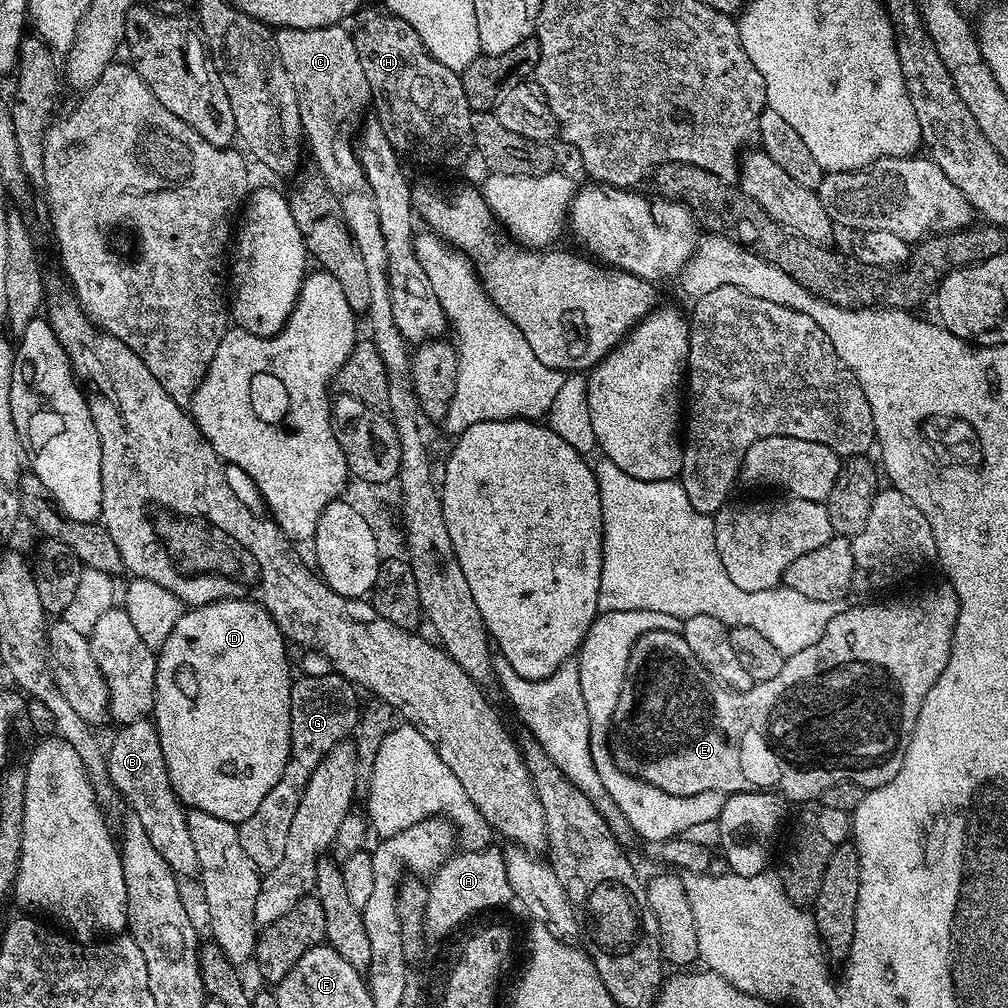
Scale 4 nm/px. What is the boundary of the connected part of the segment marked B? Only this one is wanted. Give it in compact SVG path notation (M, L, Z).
M145 718L121 724L115 730L116 737L113 738L112 745L107 745L106 748L108 778L113 789L124 795L132 807L129 808L131 815L136 816L138 822L142 822L154 850L158 850L158 854L166 858L177 877L195 877L200 871L198 853L194 850L194 842L190 838L185 809L176 797L176 791L168 777L155 723Z

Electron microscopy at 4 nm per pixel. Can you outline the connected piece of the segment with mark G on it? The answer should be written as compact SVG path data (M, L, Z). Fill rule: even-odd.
M333 670L321 676L301 675L293 683L290 694L290 754L286 770L282 770L282 778L274 782L270 794L262 798L258 810L250 814L250 818L239 821L238 842L242 842L242 850L246 850L246 858L254 862L261 873L274 870L278 862L282 862L282 854L286 854L286 841L290 839L290 822L294 822L294 810L298 810L298 802L302 802L302 794L306 790L306 782L310 782L310 774L322 762L322 758L336 744L347 741L350 733L360 721L361 705L356 704L357 685Z

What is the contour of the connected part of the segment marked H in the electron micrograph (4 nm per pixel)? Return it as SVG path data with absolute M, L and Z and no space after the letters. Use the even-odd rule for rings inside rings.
M369 6L367 8L361 8L354 17L354 23L356 28L352 32L352 41L354 46L358 50L358 58L362 62L362 70L366 70L366 82L372 88L372 101L371 103L376 106L376 112L374 112L374 119L380 123L382 130L386 134L386 138L390 142L390 146L401 157L413 160L416 164L429 164L432 168L456 168L468 155L473 155L474 145L472 142L472 107L470 102L466 102L466 90L462 90L462 82L460 81L460 73L450 70L446 66L442 66L442 62L438 62L430 53L426 50L426 46L422 42L422 38L418 38L418 34L411 28L406 22L402 22L402 18L393 16L391 12L385 10L383 7L375 8L375 6Z

